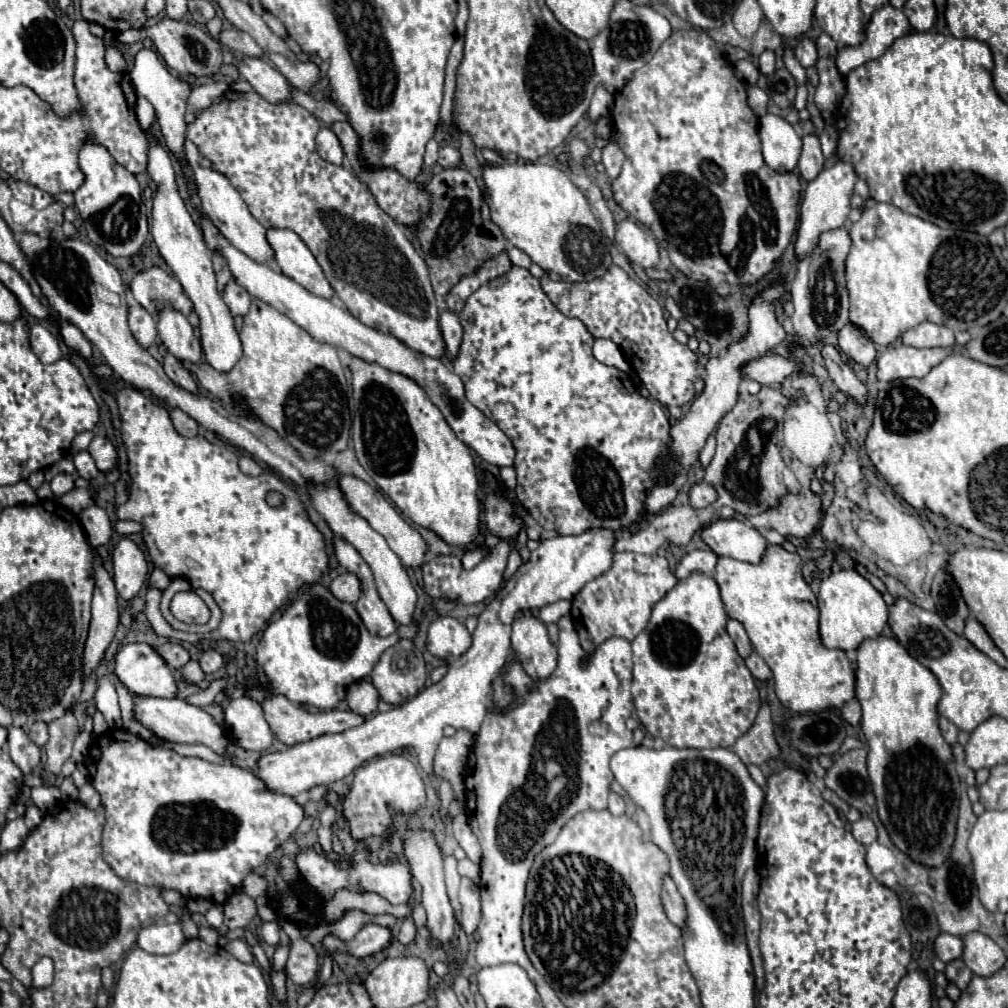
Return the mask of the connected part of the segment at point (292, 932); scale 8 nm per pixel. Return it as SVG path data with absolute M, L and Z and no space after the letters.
M285 921L281 925L285 933L291 937L291 951L289 951L289 961L285 965L287 977L297 983L297 985L307 985L315 981L317 971L319 971L319 953L313 943L309 943L301 933L299 927L291 921Z

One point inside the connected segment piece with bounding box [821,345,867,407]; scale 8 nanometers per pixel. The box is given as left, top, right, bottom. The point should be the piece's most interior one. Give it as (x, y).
(842, 375)

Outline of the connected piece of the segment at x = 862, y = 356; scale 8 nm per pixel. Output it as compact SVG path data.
M847 323L839 331L839 349L853 359L855 363L861 363L869 367L875 361L875 345L873 341L853 323Z

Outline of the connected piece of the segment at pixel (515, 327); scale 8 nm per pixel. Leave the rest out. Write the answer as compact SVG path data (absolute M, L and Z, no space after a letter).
M511 267L509 273L485 283L485 287L479 287L467 299L463 311L459 313L459 321L461 321L465 333L463 333L463 341L461 341L457 357L451 361L453 373L459 375L461 381L465 383L467 401L473 403L475 407L479 407L491 421L495 421L501 427L501 431L505 431L505 435L515 445L515 449L517 449L515 493L517 493L517 499L521 501L521 505L533 515L533 519L537 523L541 523L541 527L553 529L561 535L579 535L579 533L583 533L587 529L595 529L595 527L621 529L621 527L637 521L643 511L645 491L655 481L653 463L665 453L667 441L669 441L669 419L663 413L663 407L659 403L653 403L651 399L645 399L639 393L639 389L635 387L635 383L627 377L627 373L623 373L615 367L607 367L593 357L591 347L593 347L595 337L589 335L589 331L585 331L585 323L581 323L581 319L569 319L567 315L561 315L561 311L557 311L557 307L553 307L549 297L541 291L539 279L535 279L529 273L529 269Z

